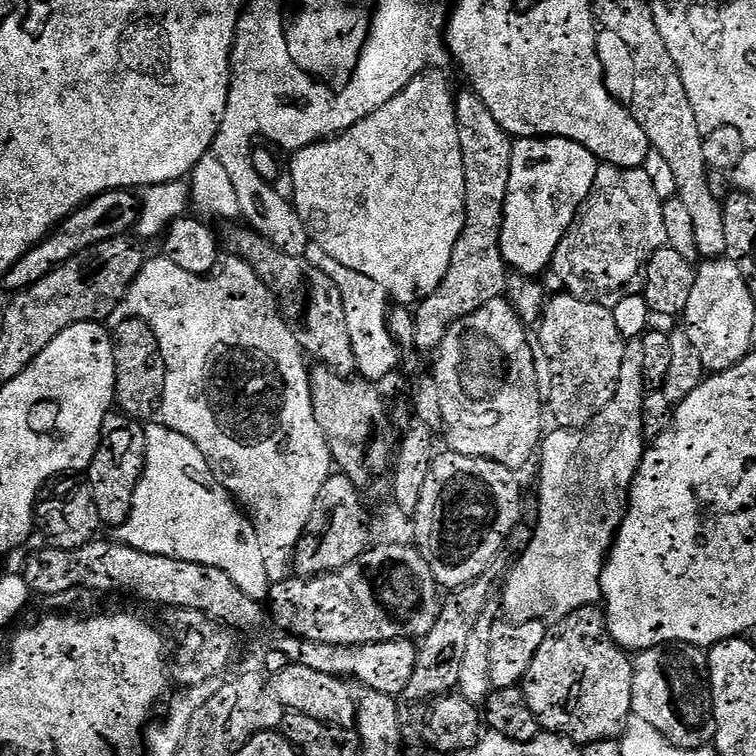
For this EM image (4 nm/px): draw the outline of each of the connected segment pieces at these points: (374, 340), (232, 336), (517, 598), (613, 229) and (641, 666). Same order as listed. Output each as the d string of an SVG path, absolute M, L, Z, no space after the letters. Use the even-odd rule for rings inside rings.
M317 244L307 245L306 259L313 266L321 266L325 271L332 273L336 281L341 284L348 308L346 310L346 326L350 329L350 341L354 350L354 358L357 360L358 372L363 379L373 382L381 382L392 371L401 367L400 348L388 329L388 313L390 311L390 297L374 278L366 278L366 274L358 274L358 270L346 270L342 262L334 262L326 250L322 250Z
M159 255L153 260L152 257L145 259L142 270L138 274L138 278L134 278L126 298L119 306L119 311L131 314L135 319L145 320L158 338L160 347L158 356L165 370L162 377L164 401L158 404L158 412L159 415L160 412L164 415L165 425L152 422L145 427L144 473L140 476L138 486L134 490L132 509L126 522L115 529L115 539L121 544L146 554L178 558L182 562L198 562L202 566L214 566L218 570L222 570L222 574L230 574L234 586L238 586L238 590L242 590L242 594L246 594L252 600L262 602L268 597L270 581L289 579L296 554L296 543L300 541L306 530L306 522L310 522L310 510L314 510L314 501L318 499L318 490L322 490L326 478L333 475L334 472L328 443L318 426L318 418L314 418L314 406L308 381L310 364L302 346L298 344L294 334L290 334L290 326L284 320L279 304L262 282L262 278L258 278L258 274L254 274L254 270L245 260L228 258L226 261L227 259L225 259L219 274L199 276L190 274L190 270L182 270L182 266L178 266L173 260L168 259L167 255ZM231 495L240 499L240 504L248 511L252 524L240 513L240 508L232 501Z
M642 339L627 341L618 390L610 406L606 406L606 410L602 410L582 429L556 428L541 439L538 452L540 521L532 528L530 546L526 546L524 553L513 563L516 565L509 570L508 577L502 580L502 612L511 623L525 624L535 620L559 622L574 610L591 608L601 603L602 570L616 543L616 535L628 509L629 490L640 459L644 457L646 441L642 430L642 406L647 388L642 366Z
M601 163L596 169L594 186L582 202L576 214L576 222L569 232L558 242L550 265L551 275L556 275L564 283L565 293L577 296L588 304L600 304L612 308L622 298L641 295L644 291L644 269L659 248L667 245L666 226L662 223L664 201L658 198L650 183L650 174L642 168L619 168L613 164Z
M659 644L635 657L632 666L632 715L650 722L675 748L706 748L715 741L708 653L693 644Z

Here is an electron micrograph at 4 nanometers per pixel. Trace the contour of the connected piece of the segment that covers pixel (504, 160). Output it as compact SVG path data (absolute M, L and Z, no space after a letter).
M471 90L457 91L455 98L458 142L462 142L462 166L466 174L466 222L462 226L462 234L458 234L458 242L454 242L454 254L450 258L450 270L446 270L446 278L442 278L438 290L434 290L430 298L421 300L414 308L414 338L420 352L424 354L435 353L454 322L466 318L466 314L474 314L474 310L486 306L486 302L501 299L507 293L507 278L510 273L508 265L504 263L500 239L506 194L510 186L510 158L514 140L506 130L502 130L502 126L498 126L494 114L490 114L490 106L482 102L479 94Z

